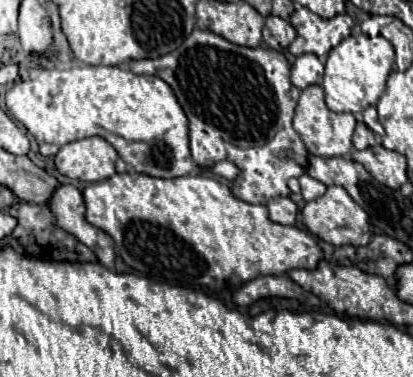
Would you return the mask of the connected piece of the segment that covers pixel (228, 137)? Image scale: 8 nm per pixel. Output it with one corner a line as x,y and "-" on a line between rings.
193,29
193,33
181,43
181,47
161,57
161,63
155,59
135,59
129,61
129,69
141,75
157,75
173,89
179,105
189,119
191,155
197,165
209,167
215,161
227,159
241,169
241,175
235,179
233,185
235,197
247,203
265,205
273,197
291,195
287,181
291,177
301,177
301,173
305,171
307,149
301,135
291,125
299,101
299,89
293,87
289,81
291,67
283,53
267,47
241,47
211,31

